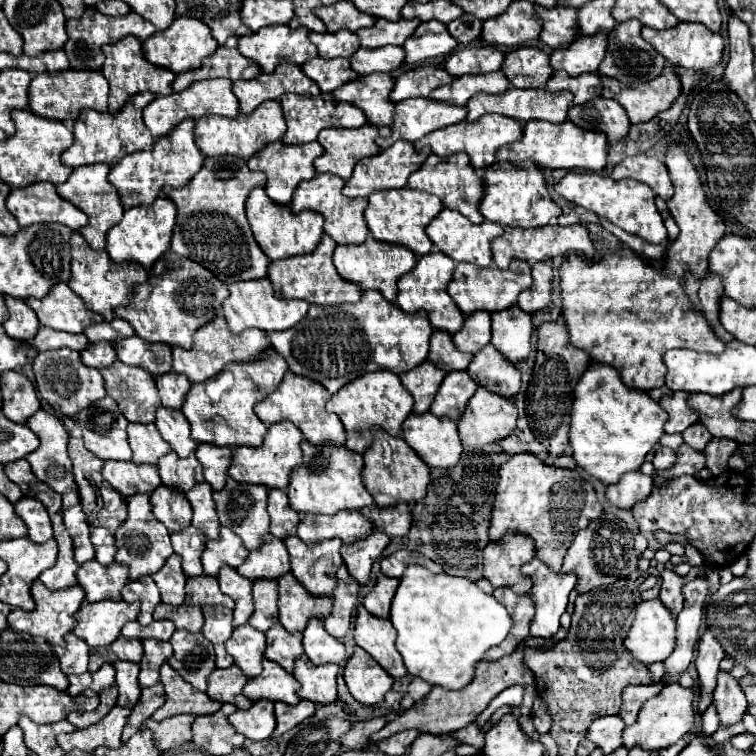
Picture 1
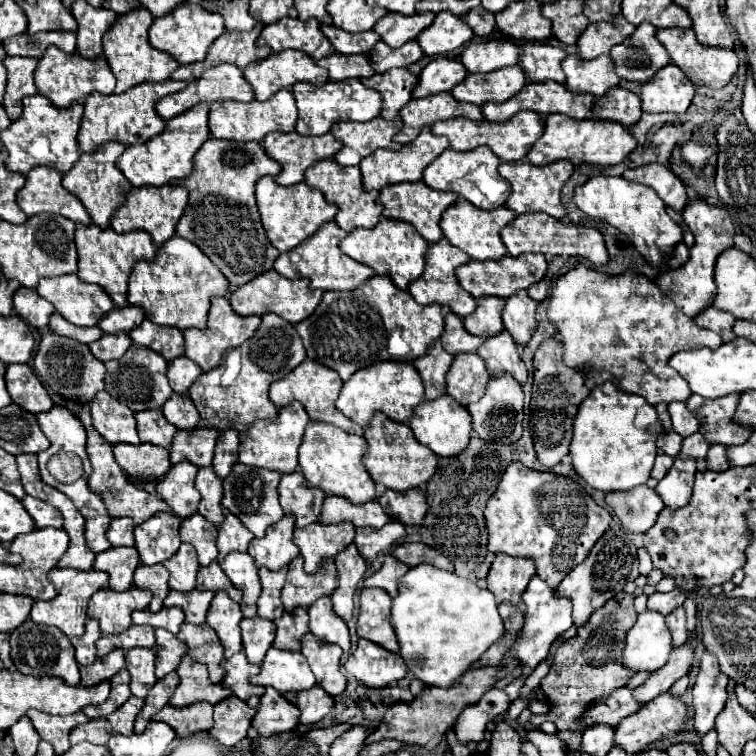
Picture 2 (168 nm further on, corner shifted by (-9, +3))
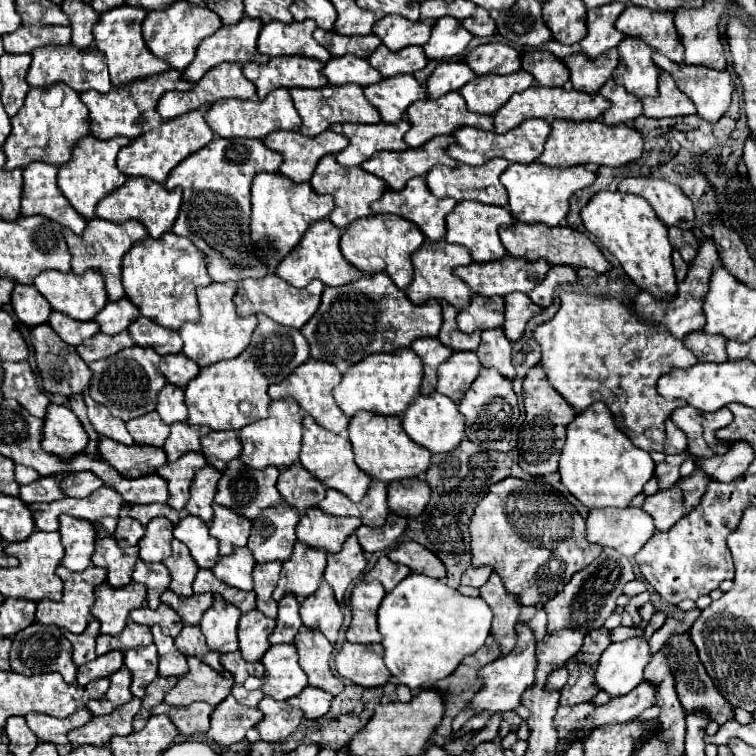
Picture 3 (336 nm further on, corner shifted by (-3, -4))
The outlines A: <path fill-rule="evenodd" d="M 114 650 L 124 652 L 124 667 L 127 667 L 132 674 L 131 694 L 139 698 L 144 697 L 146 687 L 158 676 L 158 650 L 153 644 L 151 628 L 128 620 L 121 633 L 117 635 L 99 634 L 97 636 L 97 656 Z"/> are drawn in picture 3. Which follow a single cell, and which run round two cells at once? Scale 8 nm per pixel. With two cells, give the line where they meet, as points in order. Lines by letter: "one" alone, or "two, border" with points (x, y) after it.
A: two, border (152, 644), (136, 646), (124, 652)

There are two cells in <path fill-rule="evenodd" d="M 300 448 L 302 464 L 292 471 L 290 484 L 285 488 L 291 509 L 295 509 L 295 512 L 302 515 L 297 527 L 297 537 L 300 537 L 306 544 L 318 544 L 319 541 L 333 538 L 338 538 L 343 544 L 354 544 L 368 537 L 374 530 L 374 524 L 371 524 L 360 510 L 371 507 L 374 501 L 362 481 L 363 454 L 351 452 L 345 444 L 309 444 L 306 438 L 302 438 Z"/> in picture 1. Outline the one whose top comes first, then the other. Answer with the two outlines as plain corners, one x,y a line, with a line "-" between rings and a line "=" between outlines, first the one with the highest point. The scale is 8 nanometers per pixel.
302,438
300,448
302,464
292,471
290,484
285,488
291,509
295,509
295,512
299,512
301,515
321,514
334,516
334,514
341,512
341,510
362,510
374,504
373,497
368,493
362,481
363,454
351,452
345,444
309,444
306,438
=
341,510
334,516
303,514
297,527
297,537
306,544
338,538
343,544
354,544
366,538
374,524
360,510

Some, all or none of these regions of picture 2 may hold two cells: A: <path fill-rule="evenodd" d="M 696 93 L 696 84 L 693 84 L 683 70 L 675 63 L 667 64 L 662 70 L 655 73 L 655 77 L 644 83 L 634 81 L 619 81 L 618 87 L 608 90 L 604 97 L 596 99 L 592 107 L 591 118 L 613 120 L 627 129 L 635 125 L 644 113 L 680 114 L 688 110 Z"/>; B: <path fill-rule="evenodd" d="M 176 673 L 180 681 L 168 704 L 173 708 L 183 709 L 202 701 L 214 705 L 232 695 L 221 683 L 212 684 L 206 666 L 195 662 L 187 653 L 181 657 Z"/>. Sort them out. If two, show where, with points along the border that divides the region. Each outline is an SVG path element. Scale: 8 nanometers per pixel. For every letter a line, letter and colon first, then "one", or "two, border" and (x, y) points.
A: two, border (618, 87), (632, 89), (638, 95), (643, 113)
B: one

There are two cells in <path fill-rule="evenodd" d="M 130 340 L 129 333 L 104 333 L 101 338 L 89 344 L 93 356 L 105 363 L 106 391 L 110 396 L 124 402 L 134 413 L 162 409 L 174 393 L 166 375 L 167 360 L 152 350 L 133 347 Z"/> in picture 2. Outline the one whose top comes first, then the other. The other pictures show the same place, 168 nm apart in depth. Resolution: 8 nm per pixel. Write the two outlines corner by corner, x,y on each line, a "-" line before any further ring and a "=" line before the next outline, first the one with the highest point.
104,333
101,338
89,344
89,349
93,356
101,362
109,362
109,360
122,358
123,354
132,346
130,340
129,333
=
132,345
122,358
104,363
107,370
106,391
110,396
124,402
134,413
162,409
174,393
166,375
167,360
152,350
138,349

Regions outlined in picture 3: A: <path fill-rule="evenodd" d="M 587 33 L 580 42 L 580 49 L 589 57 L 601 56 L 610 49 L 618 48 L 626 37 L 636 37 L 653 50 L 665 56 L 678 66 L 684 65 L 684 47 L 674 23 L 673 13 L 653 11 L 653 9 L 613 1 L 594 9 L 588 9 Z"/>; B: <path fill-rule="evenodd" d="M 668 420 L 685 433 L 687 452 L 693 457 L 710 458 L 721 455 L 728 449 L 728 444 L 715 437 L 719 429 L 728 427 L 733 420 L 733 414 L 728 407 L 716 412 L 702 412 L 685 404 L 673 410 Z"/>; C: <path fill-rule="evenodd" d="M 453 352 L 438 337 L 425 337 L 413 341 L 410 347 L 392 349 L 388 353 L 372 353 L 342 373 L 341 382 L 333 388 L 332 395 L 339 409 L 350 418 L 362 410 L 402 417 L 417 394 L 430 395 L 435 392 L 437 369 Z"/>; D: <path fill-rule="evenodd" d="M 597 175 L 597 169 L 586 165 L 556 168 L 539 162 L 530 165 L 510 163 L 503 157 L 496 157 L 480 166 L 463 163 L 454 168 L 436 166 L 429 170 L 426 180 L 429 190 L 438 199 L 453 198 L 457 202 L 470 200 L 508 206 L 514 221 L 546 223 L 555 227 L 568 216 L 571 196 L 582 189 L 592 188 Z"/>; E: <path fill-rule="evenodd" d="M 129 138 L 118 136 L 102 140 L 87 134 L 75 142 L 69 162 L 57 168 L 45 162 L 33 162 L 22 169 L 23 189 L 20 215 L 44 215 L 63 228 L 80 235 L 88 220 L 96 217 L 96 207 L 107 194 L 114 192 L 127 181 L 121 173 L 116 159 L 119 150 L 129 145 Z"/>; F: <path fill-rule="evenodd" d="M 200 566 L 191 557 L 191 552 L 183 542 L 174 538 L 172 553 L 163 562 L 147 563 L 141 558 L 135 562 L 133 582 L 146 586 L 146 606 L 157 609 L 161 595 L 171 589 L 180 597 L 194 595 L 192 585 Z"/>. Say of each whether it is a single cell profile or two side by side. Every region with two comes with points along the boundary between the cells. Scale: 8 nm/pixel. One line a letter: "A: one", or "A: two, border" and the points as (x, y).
A: two, border (628, 4), (615, 21), (615, 27), (626, 36)
B: one
C: two, border (410, 347), (422, 364), (420, 393)
D: two, border (510, 163), (499, 176), (499, 180), (507, 194), (508, 205)
E: two, border (58, 168), (58, 188), (68, 202), (87, 220)
F: two, border (162, 562), (170, 573), (170, 587)

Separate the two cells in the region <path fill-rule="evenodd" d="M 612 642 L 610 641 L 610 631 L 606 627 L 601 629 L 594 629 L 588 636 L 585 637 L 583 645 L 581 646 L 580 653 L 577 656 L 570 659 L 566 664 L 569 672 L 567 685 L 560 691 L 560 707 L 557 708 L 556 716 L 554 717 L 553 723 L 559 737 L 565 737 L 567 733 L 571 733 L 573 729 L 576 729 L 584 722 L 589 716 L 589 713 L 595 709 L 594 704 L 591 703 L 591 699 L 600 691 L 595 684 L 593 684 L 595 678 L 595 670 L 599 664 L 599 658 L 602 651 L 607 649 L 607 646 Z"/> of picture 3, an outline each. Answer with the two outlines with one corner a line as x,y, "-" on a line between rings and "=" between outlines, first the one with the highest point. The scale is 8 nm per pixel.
604,626
601,629
594,629
585,637
580,653
566,664
569,681
560,691
560,706
591,702
591,699
600,691
593,684
595,670
602,651
605,651
611,643
610,631
=
591,702
580,703
574,706
560,706
557,708
553,723
559,737
565,737
584,722
589,713
595,709

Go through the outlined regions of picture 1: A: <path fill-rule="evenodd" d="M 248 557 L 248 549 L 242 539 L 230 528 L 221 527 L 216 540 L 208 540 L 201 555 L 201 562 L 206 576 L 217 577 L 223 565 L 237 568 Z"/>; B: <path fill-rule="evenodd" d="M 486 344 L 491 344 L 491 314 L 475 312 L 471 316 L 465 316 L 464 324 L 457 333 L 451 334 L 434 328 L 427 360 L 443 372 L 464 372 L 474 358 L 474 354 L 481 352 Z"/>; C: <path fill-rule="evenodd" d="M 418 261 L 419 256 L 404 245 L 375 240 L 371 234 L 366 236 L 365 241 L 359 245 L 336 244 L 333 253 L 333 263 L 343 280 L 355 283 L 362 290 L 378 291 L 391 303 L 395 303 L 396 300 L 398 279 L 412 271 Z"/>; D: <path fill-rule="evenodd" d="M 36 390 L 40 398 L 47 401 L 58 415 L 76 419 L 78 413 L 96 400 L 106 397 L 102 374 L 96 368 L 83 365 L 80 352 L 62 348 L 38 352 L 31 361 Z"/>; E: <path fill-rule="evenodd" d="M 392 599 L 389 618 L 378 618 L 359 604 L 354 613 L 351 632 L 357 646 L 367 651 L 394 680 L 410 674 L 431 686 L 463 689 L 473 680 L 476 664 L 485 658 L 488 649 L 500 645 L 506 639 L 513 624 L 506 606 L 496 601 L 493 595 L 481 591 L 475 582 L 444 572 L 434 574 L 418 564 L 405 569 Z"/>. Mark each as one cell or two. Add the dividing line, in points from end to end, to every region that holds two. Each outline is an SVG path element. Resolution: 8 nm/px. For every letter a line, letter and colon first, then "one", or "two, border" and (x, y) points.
A: one
B: two, border (453, 334), (453, 344), (461, 350), (473, 354)
C: one
D: one
E: two, border (389, 617), (395, 632), (394, 646), (401, 657), (407, 674)

